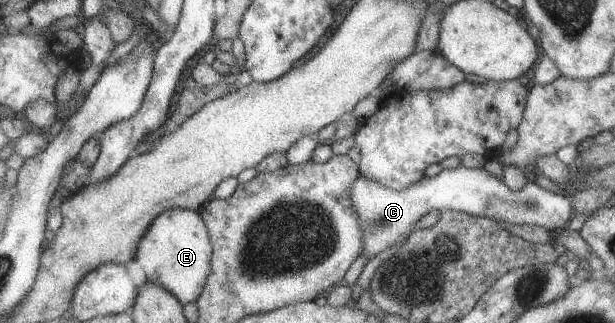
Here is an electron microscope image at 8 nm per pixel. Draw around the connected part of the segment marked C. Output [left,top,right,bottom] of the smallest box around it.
[350,165,574,262]

